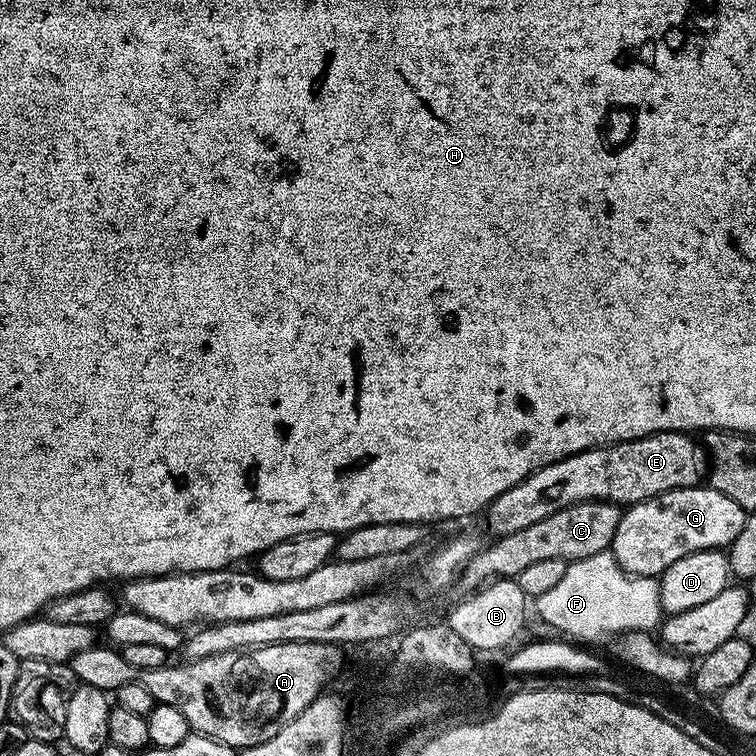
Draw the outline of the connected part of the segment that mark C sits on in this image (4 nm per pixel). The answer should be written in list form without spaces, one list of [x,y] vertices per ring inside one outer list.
[[[583,500],[581,504],[566,506],[550,514],[550,518],[542,518],[542,522],[534,522],[534,526],[514,530],[514,534],[506,534],[474,554],[474,558],[470,558],[468,565],[460,571],[458,588],[460,586],[461,593],[471,594],[491,581],[515,578],[522,574],[522,570],[534,566],[534,562],[546,562],[549,558],[571,562],[607,552],[611,549],[621,515],[621,505],[611,504],[609,500]]]

